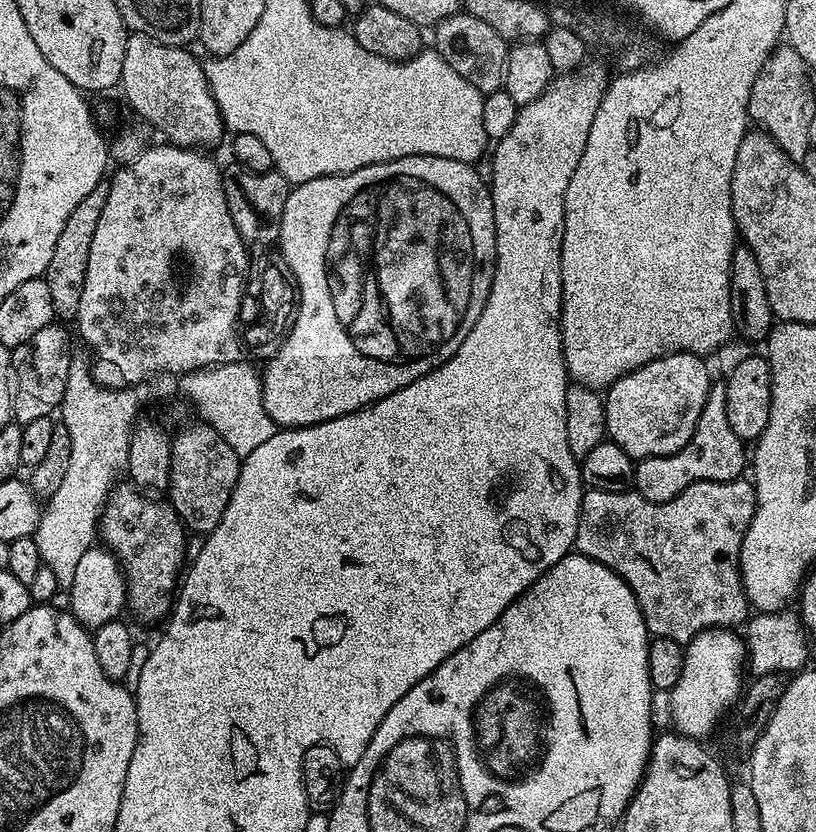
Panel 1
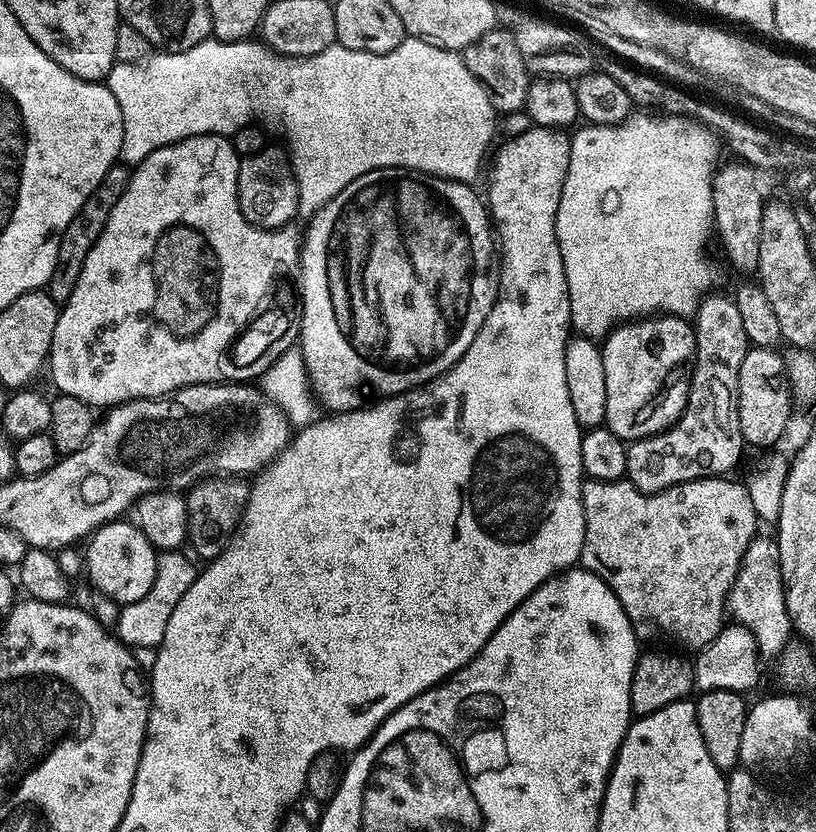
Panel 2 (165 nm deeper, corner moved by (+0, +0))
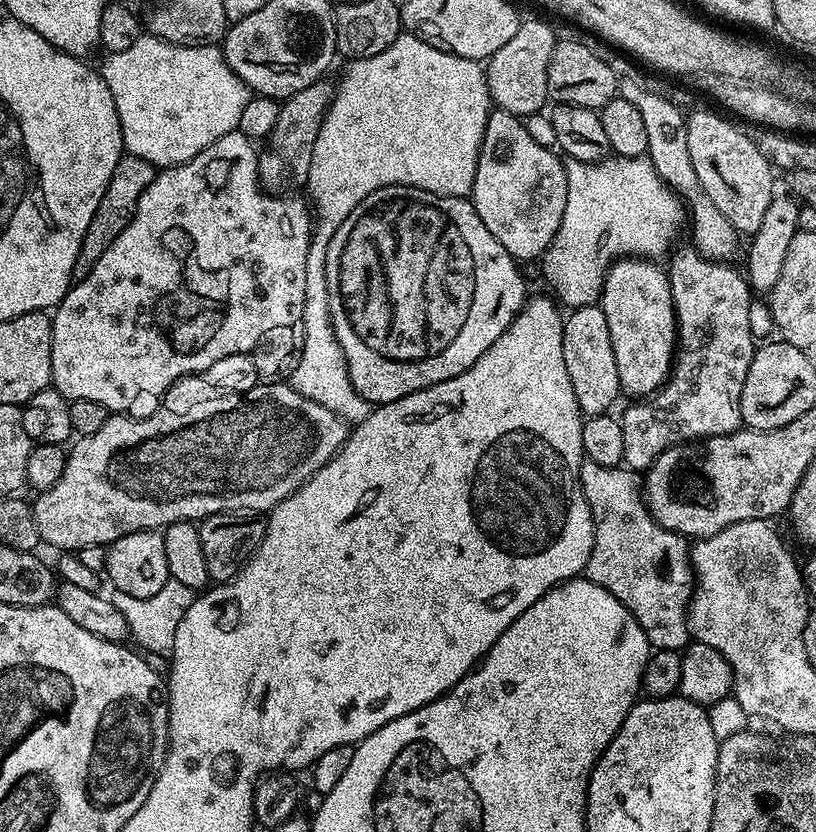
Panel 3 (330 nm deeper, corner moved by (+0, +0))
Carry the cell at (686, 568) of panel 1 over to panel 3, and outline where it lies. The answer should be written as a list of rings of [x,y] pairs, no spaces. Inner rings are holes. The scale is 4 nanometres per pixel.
[[[585,459],[580,465],[580,485],[592,511],[594,526],[594,546],[583,575],[614,594],[630,610],[653,649],[687,648],[688,604],[694,587],[689,541],[663,528],[648,513],[641,477],[631,468],[598,466],[598,462]]]

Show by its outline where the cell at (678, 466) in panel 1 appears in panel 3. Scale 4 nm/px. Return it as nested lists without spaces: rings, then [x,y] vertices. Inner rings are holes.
[[[685,246],[685,248],[677,247],[675,249],[676,257],[672,260],[672,265],[667,265],[668,281],[670,282],[670,294],[674,302],[674,310],[676,311],[676,355],[672,362],[672,372],[668,375],[668,380],[657,392],[652,393],[650,398],[640,398],[625,410],[624,416],[619,417],[622,426],[622,450],[624,451],[624,464],[631,468],[633,472],[643,473],[654,461],[656,456],[662,454],[667,448],[674,448],[677,444],[683,444],[690,440],[702,440],[709,436],[728,436],[732,432],[737,431],[741,427],[740,418],[740,399],[742,398],[742,386],[746,382],[746,374],[748,367],[752,361],[752,353],[754,351],[754,337],[750,330],[750,306],[754,302],[754,292],[749,287],[745,273],[739,268],[728,262],[718,260],[707,260],[701,256],[695,248]]]

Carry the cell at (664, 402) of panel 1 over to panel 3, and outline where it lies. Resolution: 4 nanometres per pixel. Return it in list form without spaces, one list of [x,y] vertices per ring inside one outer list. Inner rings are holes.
[[[621,258],[612,262],[612,267],[604,276],[604,288],[600,292],[600,309],[606,314],[606,326],[610,326],[610,346],[614,346],[614,362],[618,362],[618,378],[620,379],[620,390],[628,398],[648,398],[652,393],[657,392],[661,386],[668,380],[668,375],[672,372],[672,362],[676,355],[676,311],[674,302],[670,294],[670,282],[668,273],[663,267],[659,268],[659,263],[649,262],[644,258]]]

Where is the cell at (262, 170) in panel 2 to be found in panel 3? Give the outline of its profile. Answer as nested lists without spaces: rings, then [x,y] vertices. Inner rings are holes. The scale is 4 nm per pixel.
[[[321,78],[316,83],[306,86],[306,90],[298,90],[298,94],[289,96],[287,100],[283,101],[280,106],[280,113],[278,114],[278,122],[274,122],[274,130],[266,138],[266,143],[263,145],[262,151],[259,153],[260,161],[258,162],[258,174],[260,175],[260,187],[269,194],[292,194],[297,190],[295,188],[303,189],[308,183],[308,175],[310,174],[310,162],[312,161],[312,155],[314,154],[314,142],[318,138],[318,130],[322,126],[324,121],[324,114],[329,104],[332,102],[334,95],[333,85],[327,84],[327,79]]]

